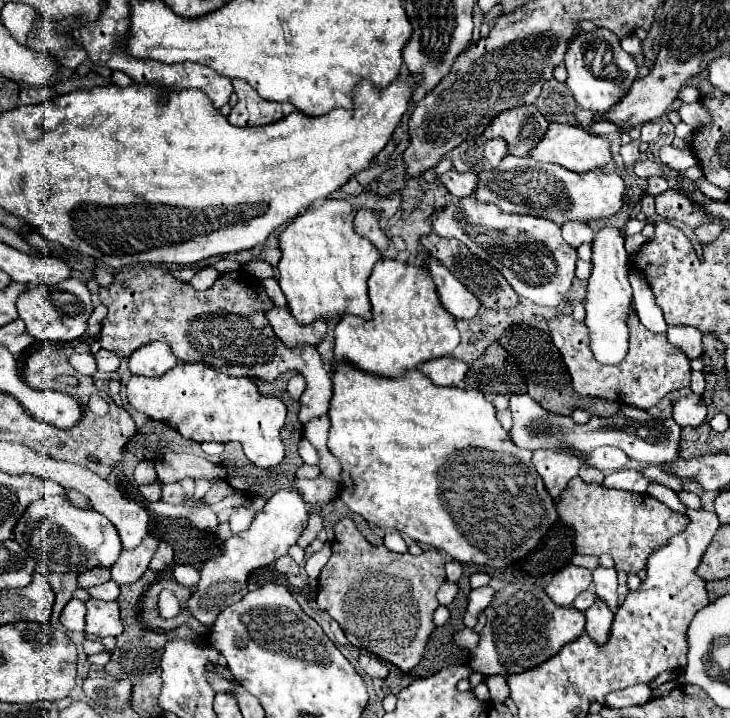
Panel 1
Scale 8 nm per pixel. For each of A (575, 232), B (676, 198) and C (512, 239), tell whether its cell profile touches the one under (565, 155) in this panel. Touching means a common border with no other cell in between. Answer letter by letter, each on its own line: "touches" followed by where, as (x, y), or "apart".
A: apart
B: apart
C: apart

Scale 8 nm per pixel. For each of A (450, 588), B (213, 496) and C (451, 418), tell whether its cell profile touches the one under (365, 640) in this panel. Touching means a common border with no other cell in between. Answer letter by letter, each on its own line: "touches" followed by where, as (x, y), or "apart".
A: touches (437, 592)
B: apart
C: touches (438, 550)

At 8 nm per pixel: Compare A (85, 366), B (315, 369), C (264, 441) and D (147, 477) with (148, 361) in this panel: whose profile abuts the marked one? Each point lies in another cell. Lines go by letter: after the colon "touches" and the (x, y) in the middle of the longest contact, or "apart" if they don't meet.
A: apart
B: touches (154, 341)
C: touches (156, 376)
D: apart

